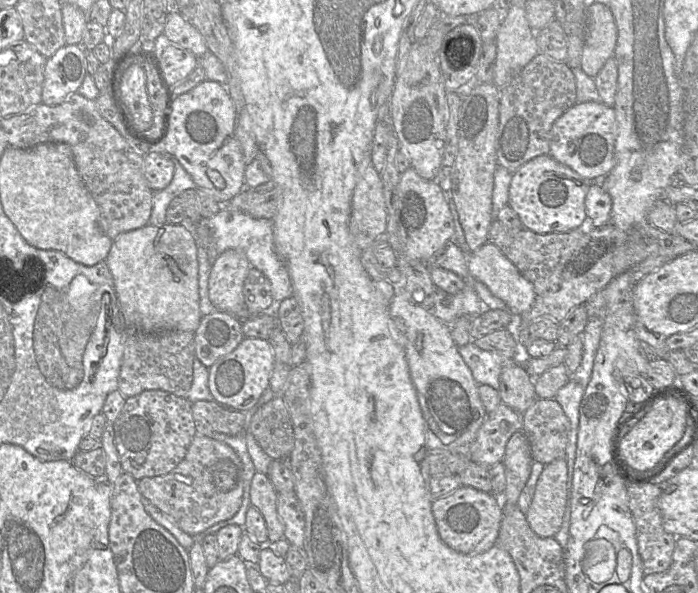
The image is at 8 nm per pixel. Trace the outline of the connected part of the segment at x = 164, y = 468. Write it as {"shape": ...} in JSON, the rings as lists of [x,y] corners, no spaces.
{"shape":[[[158,389],[127,397],[112,426],[122,470],[137,481],[171,472],[184,459],[197,434],[188,398]]]}

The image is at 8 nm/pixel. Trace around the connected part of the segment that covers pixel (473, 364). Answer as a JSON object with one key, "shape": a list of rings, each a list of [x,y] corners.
{"shape":[[[474,341],[464,346],[458,346],[458,351],[478,384],[491,386],[497,391],[502,370],[516,362],[501,354],[483,350]]]}

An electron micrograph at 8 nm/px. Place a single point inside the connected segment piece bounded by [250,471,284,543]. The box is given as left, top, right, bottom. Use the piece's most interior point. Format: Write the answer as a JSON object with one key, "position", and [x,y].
{"position":[263,495]}

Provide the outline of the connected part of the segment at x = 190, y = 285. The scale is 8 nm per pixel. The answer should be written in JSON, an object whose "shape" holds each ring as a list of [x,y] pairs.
{"shape":[[[149,223],[141,228],[124,232],[113,240],[105,261],[113,276],[125,332],[196,331],[202,318],[197,242],[184,225],[165,223],[156,226]]]}

